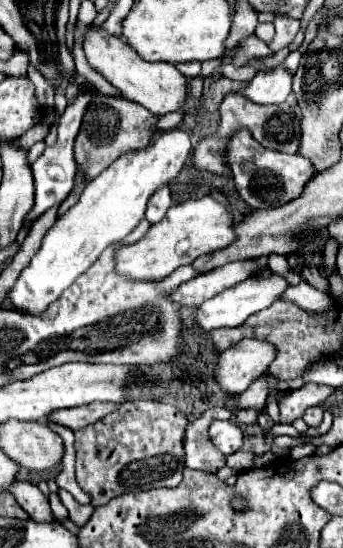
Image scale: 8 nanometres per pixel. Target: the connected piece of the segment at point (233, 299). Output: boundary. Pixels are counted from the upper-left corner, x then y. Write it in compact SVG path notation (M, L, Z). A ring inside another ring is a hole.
M272 275L270 279L246 279L244 283L238 283L236 287L228 287L228 291L220 291L220 295L214 295L212 299L208 299L208 303L202 303L200 307L196 307L194 323L202 331L212 331L220 327L236 327L244 323L252 313L258 313L270 307L284 293L286 287L288 283L280 275Z

